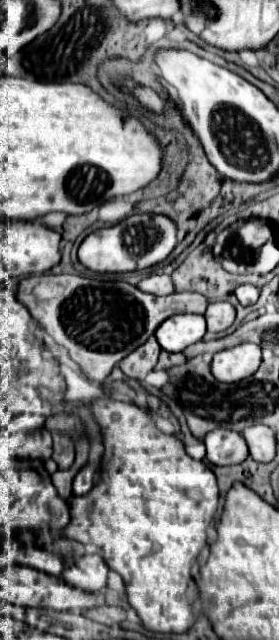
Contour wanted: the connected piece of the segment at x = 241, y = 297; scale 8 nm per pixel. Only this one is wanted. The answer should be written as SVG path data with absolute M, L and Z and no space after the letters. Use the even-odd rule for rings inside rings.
M243 284L235 290L235 296L243 306L253 306L259 300L259 288L253 284Z

